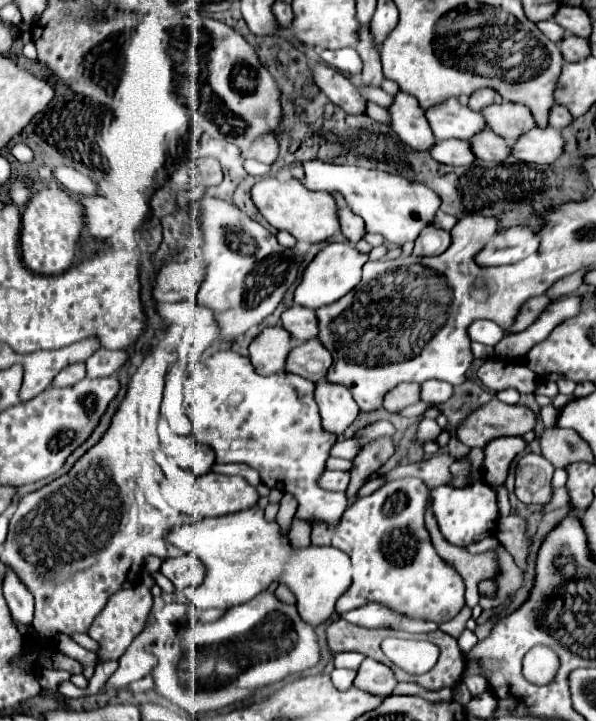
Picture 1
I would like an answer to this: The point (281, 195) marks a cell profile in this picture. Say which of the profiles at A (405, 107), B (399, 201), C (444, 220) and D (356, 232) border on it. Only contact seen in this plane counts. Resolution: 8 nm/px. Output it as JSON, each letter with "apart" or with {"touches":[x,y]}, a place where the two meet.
{"A":"apart","B":{"touches":[314,190]},"C":"apart","D":{"touches":[338,220]}}

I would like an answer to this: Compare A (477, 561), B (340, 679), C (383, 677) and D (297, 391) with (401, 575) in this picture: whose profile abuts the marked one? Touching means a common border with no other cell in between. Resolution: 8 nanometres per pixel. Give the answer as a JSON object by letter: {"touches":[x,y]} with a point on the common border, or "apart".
{"A":{"touches":[439,554]},"B":"apart","C":"apart","D":{"touches":[329,521]}}

